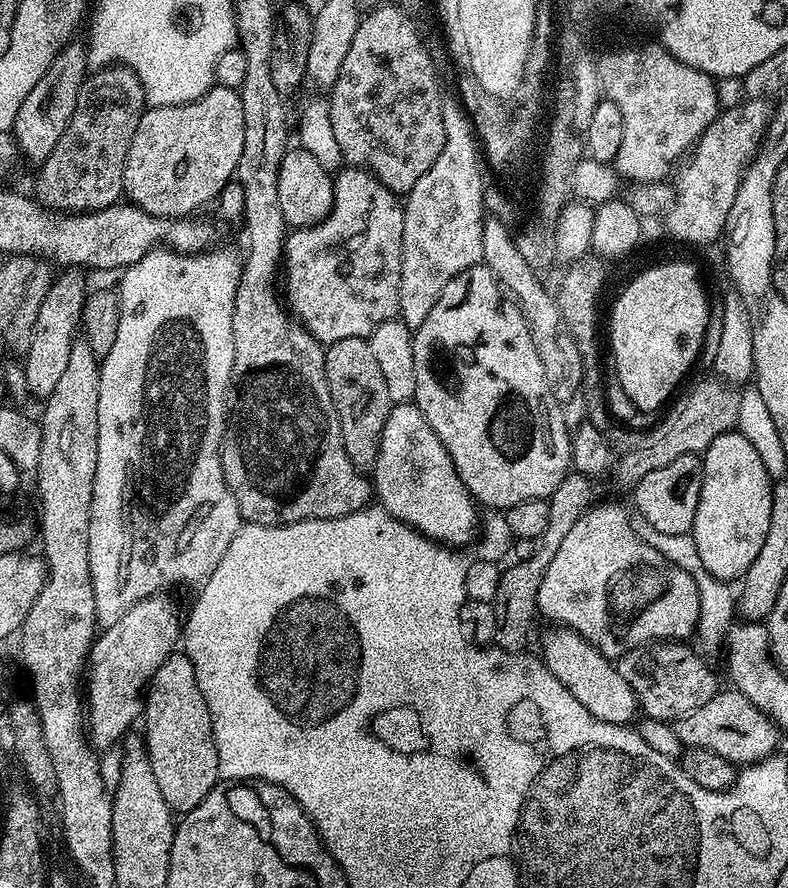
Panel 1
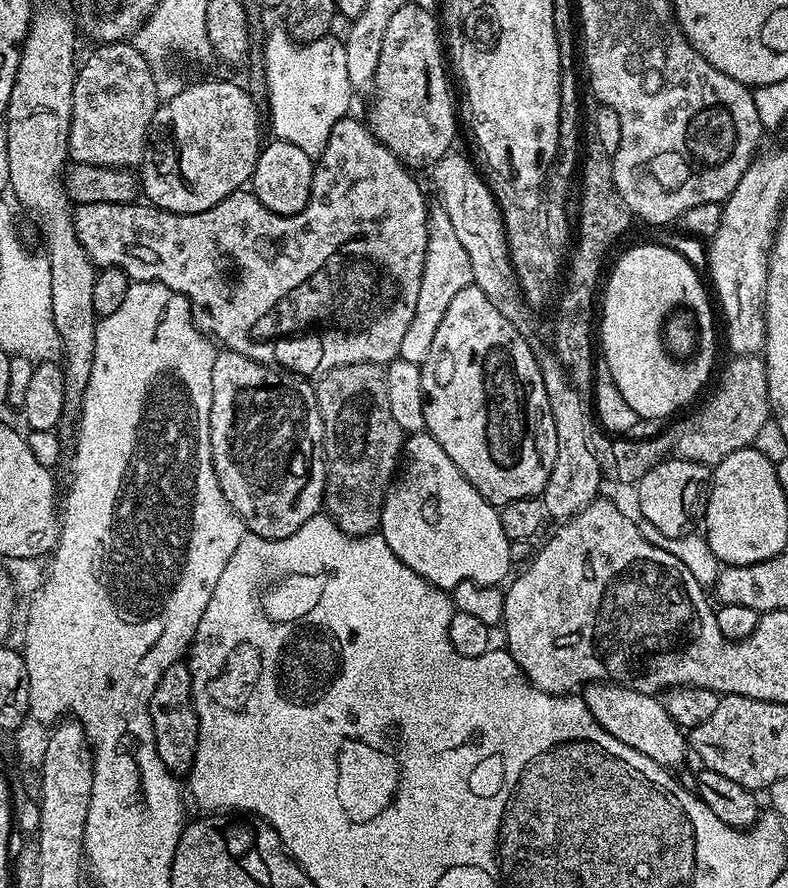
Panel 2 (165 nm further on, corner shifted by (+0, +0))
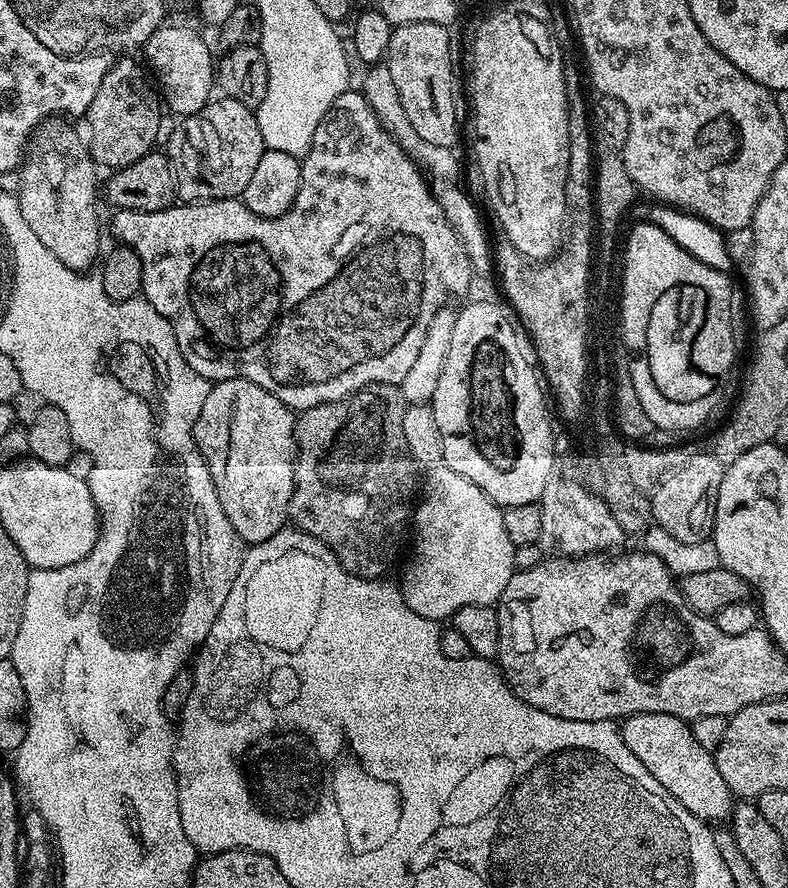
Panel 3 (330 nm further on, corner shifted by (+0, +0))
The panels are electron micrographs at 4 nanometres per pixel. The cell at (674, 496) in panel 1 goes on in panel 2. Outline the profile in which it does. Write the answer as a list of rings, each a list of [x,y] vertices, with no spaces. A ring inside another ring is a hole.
[[[669,458],[663,460],[654,470],[650,470],[635,485],[636,504],[640,507],[640,516],[653,526],[658,526],[662,534],[667,534],[669,538],[682,538],[693,535],[701,527],[704,511],[708,505],[708,489],[712,487],[713,469],[707,464],[690,462],[679,458]]]

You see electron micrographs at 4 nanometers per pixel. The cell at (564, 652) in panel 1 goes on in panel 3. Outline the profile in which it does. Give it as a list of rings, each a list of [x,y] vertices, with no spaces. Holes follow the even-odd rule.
[[[634,714],[625,716],[618,728],[622,742],[666,786],[666,790],[690,814],[705,822],[724,822],[732,815],[734,797],[732,791],[722,782],[713,753],[706,751],[694,738],[689,721],[679,720],[670,714]]]

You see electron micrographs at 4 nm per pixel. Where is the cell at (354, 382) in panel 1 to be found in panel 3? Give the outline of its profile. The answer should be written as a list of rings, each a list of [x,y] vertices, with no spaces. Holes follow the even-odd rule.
[[[371,384],[353,392],[344,400],[326,402],[322,406],[303,409],[296,418],[296,481],[294,494],[290,498],[288,507],[288,520],[301,532],[309,532],[314,538],[327,544],[330,551],[338,558],[338,562],[347,572],[361,576],[363,580],[375,580],[385,575],[384,571],[396,560],[396,551],[400,548],[400,539],[404,531],[409,531],[410,521],[414,516],[414,501],[418,496],[418,480],[416,484],[416,471],[418,465],[410,455],[410,446],[406,446],[406,434],[402,430],[402,418],[406,405],[400,389],[395,384]]]

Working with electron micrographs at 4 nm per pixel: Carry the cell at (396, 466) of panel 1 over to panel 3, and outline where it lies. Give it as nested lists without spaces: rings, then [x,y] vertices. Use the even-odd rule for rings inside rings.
[[[436,466],[429,472],[432,473],[425,484],[423,481],[422,495],[414,508],[416,541],[412,544],[412,552],[416,557],[413,558],[412,564],[405,566],[404,577],[398,580],[398,587],[404,595],[406,606],[410,606],[414,614],[444,622],[458,610],[462,610],[462,606],[495,605],[499,601],[514,571],[514,549],[510,538],[506,538],[506,530],[502,527],[500,505],[495,504],[485,492],[478,490],[474,482],[462,478],[462,474],[454,474],[454,470]]]

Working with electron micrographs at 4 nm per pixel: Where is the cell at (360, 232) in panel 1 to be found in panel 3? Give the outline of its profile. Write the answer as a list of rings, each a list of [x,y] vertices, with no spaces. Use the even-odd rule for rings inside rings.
[[[349,90],[334,98],[334,106],[326,110],[326,118],[318,122],[318,130],[314,130],[314,142],[300,160],[300,181],[294,206],[278,218],[255,216],[240,198],[180,202],[166,210],[116,210],[111,214],[112,232],[117,236],[115,239],[132,248],[134,254],[142,258],[143,299],[148,300],[150,306],[158,310],[158,314],[172,322],[174,338],[190,370],[202,374],[202,378],[210,382],[249,380],[262,386],[262,390],[270,390],[274,398],[293,410],[344,400],[358,389],[371,384],[400,385],[402,378],[406,378],[406,373],[410,371],[410,366],[414,366],[414,361],[422,350],[422,342],[426,342],[430,322],[434,322],[434,318],[449,303],[451,296],[462,295],[474,280],[466,250],[429,188],[429,181],[420,164],[380,125],[370,102],[360,90]]]

